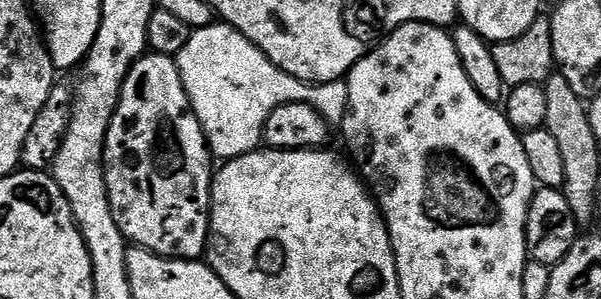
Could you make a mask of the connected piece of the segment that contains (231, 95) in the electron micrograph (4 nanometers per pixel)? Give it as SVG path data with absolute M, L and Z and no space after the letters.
M214 22L194 30L187 46L179 50L175 59L187 90L189 106L205 135L205 143L209 145L210 153L216 159L218 156L221 162L246 156L248 152L256 152L262 147L265 123L274 108L284 104L308 104L330 126L343 123L349 109L349 86L345 80L330 84L304 84L299 78L291 78L291 74L276 68L251 41L243 38L239 30L224 22Z

